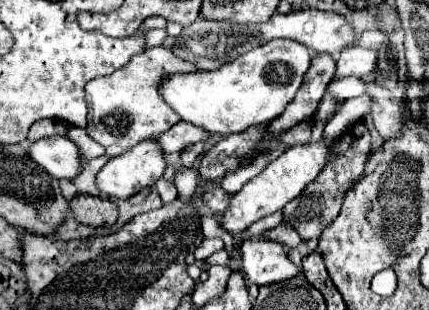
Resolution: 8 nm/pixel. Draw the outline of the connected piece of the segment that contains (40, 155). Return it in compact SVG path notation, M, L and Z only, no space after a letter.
M45 137L27 149L31 159L57 179L75 179L83 171L79 147L69 137Z

